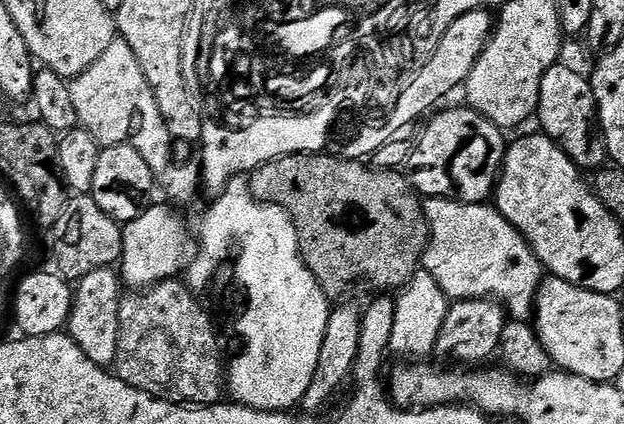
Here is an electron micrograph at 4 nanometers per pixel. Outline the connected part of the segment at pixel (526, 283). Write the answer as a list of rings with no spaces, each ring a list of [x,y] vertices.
[[[433,198],[425,201],[424,207],[426,209],[426,225],[430,228],[430,238],[426,241],[426,254],[424,257],[424,270],[435,279],[439,284],[440,290],[444,295],[449,297],[451,301],[455,300],[497,300],[511,317],[514,316],[518,320],[529,321],[534,310],[534,299],[538,297],[538,287],[542,285],[544,279],[544,269],[542,263],[536,258],[536,254],[531,250],[530,244],[526,239],[520,235],[517,230],[511,226],[508,221],[498,213],[497,207],[491,206],[489,203],[485,204],[461,204],[455,200],[435,200]]]

